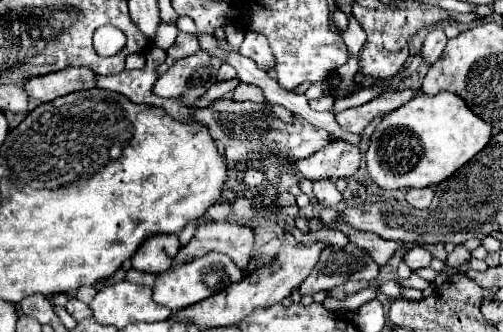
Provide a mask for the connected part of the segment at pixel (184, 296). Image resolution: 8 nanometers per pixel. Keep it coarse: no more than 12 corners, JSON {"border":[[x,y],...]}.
{"border":[[209,252],[157,276],[153,300],[173,312],[201,302],[243,272]]}

